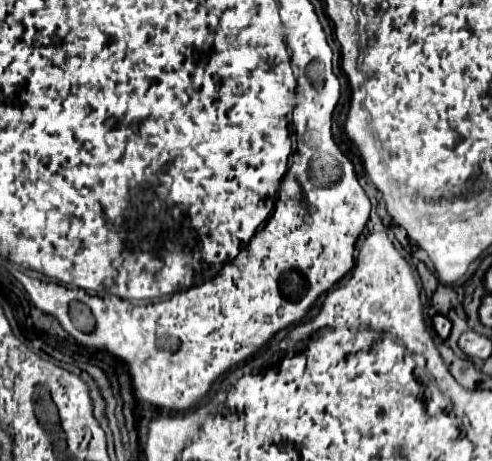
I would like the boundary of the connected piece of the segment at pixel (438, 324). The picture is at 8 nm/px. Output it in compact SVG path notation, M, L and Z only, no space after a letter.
M437 314L437 316L433 316L433 330L435 330L435 334L437 334L441 340L447 340L449 330L451 330L451 322L449 322L445 316Z

